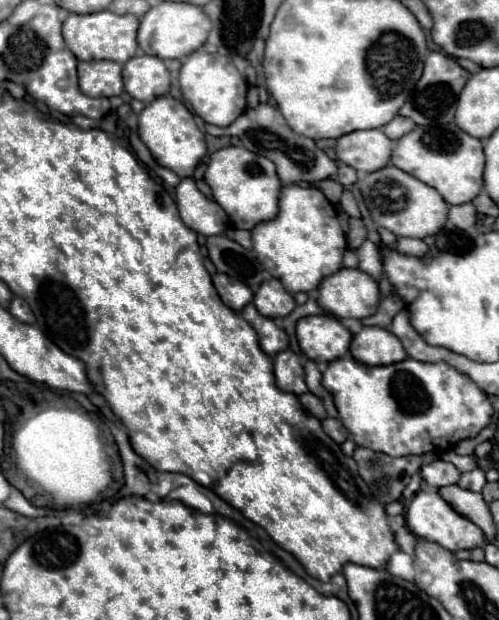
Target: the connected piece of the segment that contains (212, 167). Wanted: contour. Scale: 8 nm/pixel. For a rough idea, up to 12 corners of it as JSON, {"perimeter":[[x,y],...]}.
{"perimeter":[[228,146],[204,180],[234,228],[276,216],[272,160]]}

